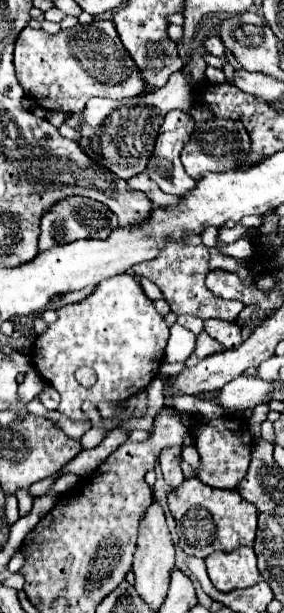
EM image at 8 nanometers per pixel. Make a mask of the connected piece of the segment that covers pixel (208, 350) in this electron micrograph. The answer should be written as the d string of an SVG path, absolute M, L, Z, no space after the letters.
M200 333L198 335L198 341L196 341L196 349L194 349L194 353L188 357L188 361L186 361L186 367L194 367L198 361L202 361L204 357L208 357L208 355L214 355L214 353L220 353L220 351L224 351L224 345L220 345L220 343L216 343L212 337L208 337L208 333Z

